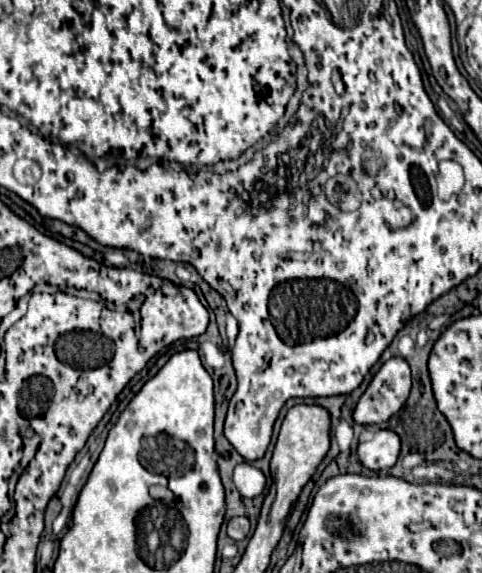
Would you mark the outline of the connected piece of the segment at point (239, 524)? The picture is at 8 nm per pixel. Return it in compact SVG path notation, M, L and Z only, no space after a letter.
M237 516L237 518L233 518L233 520L229 522L229 526L227 526L227 534L229 534L233 540L243 540L243 538L249 534L249 526L251 526L249 518L245 518L245 516Z

